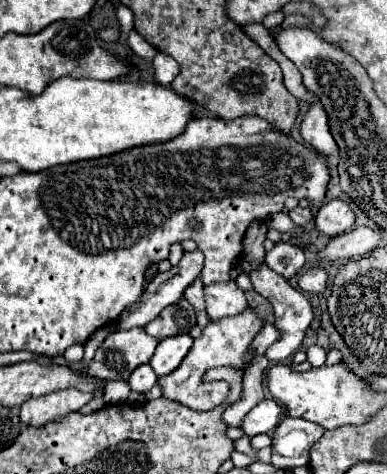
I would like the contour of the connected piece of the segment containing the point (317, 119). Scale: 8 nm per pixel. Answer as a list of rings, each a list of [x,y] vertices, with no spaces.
[[[319,102],[309,106],[309,112],[307,112],[305,120],[301,122],[301,136],[307,144],[311,144],[311,148],[315,148],[325,158],[329,158],[333,154],[333,150],[337,150],[337,144],[329,132],[329,122],[327,122],[325,110],[321,108]]]

